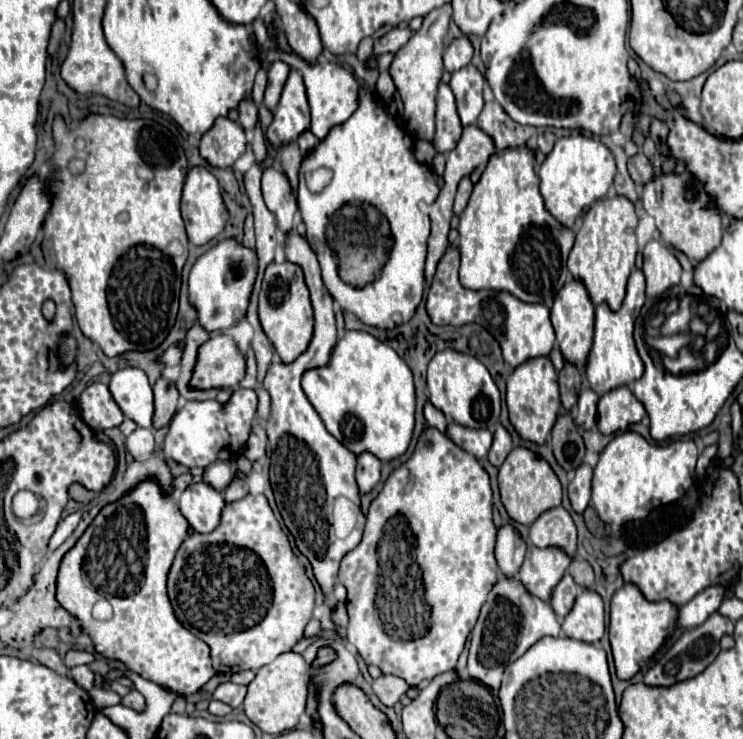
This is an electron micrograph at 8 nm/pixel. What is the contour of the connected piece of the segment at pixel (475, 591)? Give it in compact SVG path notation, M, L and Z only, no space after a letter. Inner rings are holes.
M428 428L420 436L412 458L390 474L382 492L370 504L364 538L344 556L340 566L340 582L348 590L348 642L356 646L366 666L374 664L384 674L404 678L410 686L452 670L464 652L466 640L480 616L480 608L488 592L498 582L494 544L496 528L492 522L492 488L486 470L474 456L452 444L446 434L436 428ZM396 514L406 518L416 536L416 562L420 578L416 578L416 566L408 568L408 564L378 564L376 546L382 538L382 528Z

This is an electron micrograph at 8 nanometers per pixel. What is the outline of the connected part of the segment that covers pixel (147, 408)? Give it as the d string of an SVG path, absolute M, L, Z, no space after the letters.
M124 368L112 374L110 392L126 418L142 428L152 428L154 392L148 376L140 368Z

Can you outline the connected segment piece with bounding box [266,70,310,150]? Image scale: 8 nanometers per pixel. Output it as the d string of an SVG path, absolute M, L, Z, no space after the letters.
M292 70L286 80L278 110L274 112L274 120L268 126L266 138L274 150L280 150L282 146L296 142L306 130L310 130L310 106L306 88L302 74Z

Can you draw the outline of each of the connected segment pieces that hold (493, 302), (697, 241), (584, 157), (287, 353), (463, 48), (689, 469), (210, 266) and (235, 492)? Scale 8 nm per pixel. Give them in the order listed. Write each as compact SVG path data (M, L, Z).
M450 246L438 264L436 276L432 280L432 286L430 286L430 292L426 298L426 310L432 318L432 322L460 326L460 324L468 324L468 320L472 320L472 322L484 326L500 342L504 362L512 370L532 358L550 356L550 352L556 344L556 336L554 336L554 328L550 324L548 308L544 308L544 304L524 304L524 302L516 300L514 296L508 296L506 292L488 292L488 290L472 292L460 284L458 264L460 264L458 248Z
M658 174L642 186L640 200L644 212L656 220L656 228L660 230L660 236L670 250L678 250L692 262L700 264L714 248L720 246L724 232L720 210L706 206L710 204L710 196L694 174Z
M576 134L558 138L552 152L546 156L538 170L540 194L544 198L546 210L564 226L574 228L576 218L596 200L602 200L612 186L616 174L616 162L612 152L594 138Z
M274 262L266 268L262 290L260 290L258 316L260 316L264 334L268 336L274 352L284 364L294 362L300 354L308 350L308 344L314 332L314 316L312 316L312 304L310 304L308 288L304 284L304 276L296 264L292 262L276 264Z
M460 36L460 38L452 40L452 44L446 48L446 52L444 52L444 68L448 72L456 72L456 70L470 64L472 54L474 54L474 48L472 48L470 38Z
M628 430L616 436L600 454L593 469L592 506L606 524L642 520L648 512L680 500L694 484L698 448L692 440L676 440L668 446L652 446L640 434Z
M224 238L198 258L190 272L190 304L198 312L198 326L208 334L230 330L246 316L258 276L258 254L236 238Z
M234 478L232 484L224 490L224 500L226 502L234 502L234 500L240 500L248 494L248 486L244 484L242 478Z

